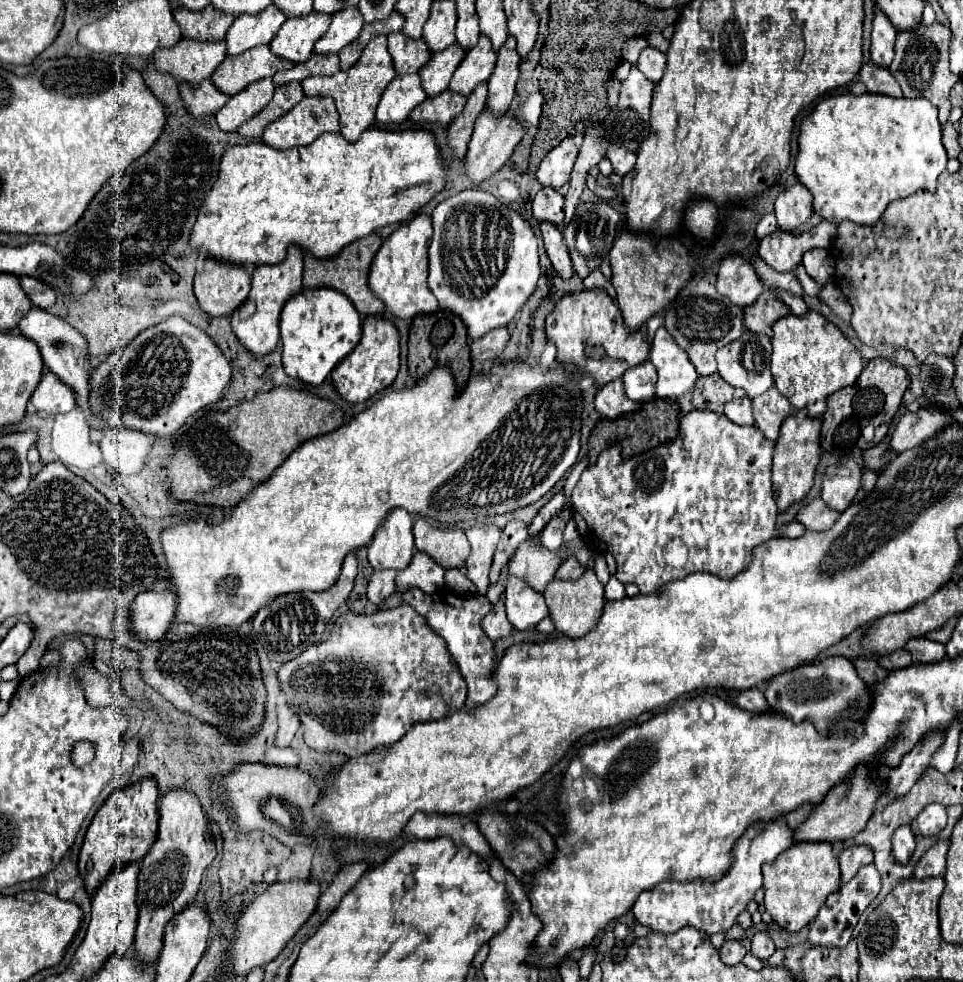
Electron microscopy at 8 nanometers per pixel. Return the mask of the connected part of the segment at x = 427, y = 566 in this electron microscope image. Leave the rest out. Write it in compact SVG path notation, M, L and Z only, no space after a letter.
M416 552L406 570L400 570L396 576L398 590L406 586L420 588L426 594L434 594L444 586L444 568L438 566L426 552Z

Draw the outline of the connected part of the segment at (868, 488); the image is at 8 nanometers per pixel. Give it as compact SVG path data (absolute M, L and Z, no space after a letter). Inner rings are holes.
M866 468L864 470L864 476L862 476L862 488L860 488L860 492L858 492L858 496L856 496L854 502L860 502L866 494L870 494L874 490L874 486L876 486L876 480L878 480L876 472L872 472L872 470Z

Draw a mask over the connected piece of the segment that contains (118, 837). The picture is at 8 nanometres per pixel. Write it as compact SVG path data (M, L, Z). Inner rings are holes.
M152 778L136 782L132 786L120 788L112 798L98 810L92 824L88 826L80 858L78 874L84 880L86 892L94 894L98 886L112 874L120 864L136 864L148 854L150 846L156 842L158 830L158 790Z

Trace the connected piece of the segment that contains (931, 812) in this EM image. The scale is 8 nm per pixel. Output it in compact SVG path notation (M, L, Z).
M930 804L926 810L922 810L922 814L918 814L914 822L920 834L934 836L946 826L946 808L942 804Z

